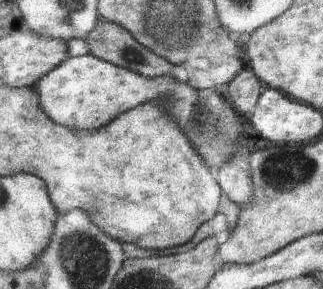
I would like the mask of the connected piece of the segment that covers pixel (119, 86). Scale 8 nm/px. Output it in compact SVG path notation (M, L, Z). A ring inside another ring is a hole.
M91 55L86 56L76 56L76 58L66 58L60 66L56 66L56 68L52 68L48 74L44 74L36 84L34 84L34 92L38 94L38 100L40 100L40 106L44 108L44 112L48 114L48 118L52 118L54 122L58 122L58 124L62 124L62 126L68 126L68 128L72 128L72 130L96 130L96 128L100 128L100 126L106 126L112 118L116 118L116 116L120 116L122 112L126 112L126 110L132 110L132 108L136 108L140 104L144 102L148 102L148 100L152 100L152 98L166 98L166 112L168 112L168 116L172 116L174 118L174 122L178 122L178 126L180 126L180 130L186 134L186 138L188 140L192 140L192 146L196 148L196 152L204 158L204 164L208 166L208 168L220 168L222 164L228 164L228 162L232 162L234 160L234 152L236 152L236 144L240 142L240 138L243 139L246 137L240 136L240 132L242 132L242 124L246 119L245 116L240 116L234 108L232 108L229 103L228 98L225 96L223 91L212 92L212 94L206 94L206 96L202 96L200 92L196 92L193 87L188 86L186 82L180 82L179 79L176 79L173 74L170 76L160 76L158 78L144 78L144 76L140 76L140 74L136 74L136 72L132 72L132 70L126 70L124 68L115 66L114 64L110 64L107 61L101 60L100 58L96 58Z

